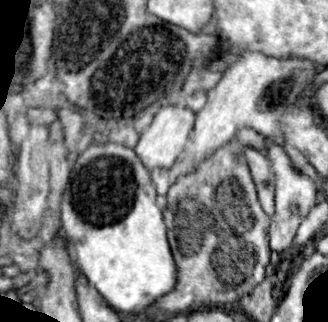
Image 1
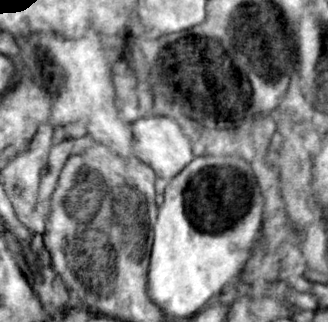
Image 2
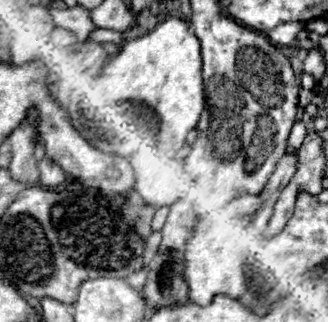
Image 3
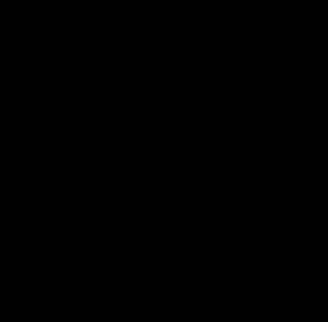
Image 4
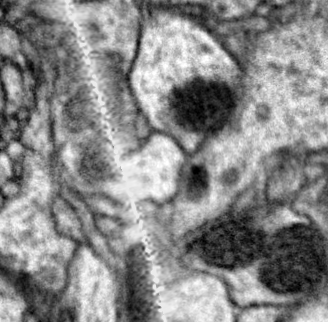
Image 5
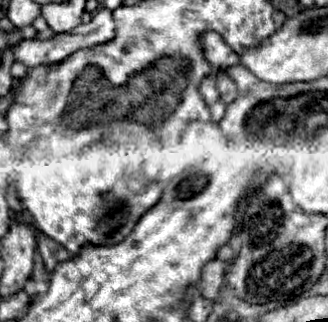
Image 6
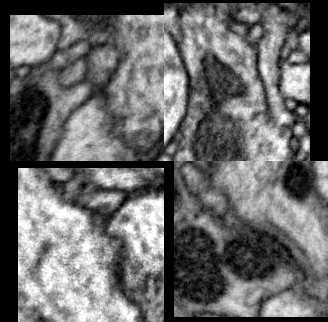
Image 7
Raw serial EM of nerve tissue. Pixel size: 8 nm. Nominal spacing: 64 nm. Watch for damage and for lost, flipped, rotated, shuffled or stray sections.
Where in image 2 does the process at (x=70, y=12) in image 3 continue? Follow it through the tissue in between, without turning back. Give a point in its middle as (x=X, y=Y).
(x=306, y=300)

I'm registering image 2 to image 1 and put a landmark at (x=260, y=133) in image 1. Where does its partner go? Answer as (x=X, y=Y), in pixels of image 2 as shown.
(x=61, y=125)

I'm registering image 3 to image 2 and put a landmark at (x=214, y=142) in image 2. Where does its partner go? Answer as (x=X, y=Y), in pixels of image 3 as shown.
(x=104, y=169)

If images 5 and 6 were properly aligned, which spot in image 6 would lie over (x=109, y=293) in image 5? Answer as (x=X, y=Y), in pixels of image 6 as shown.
(x=284, y=76)

